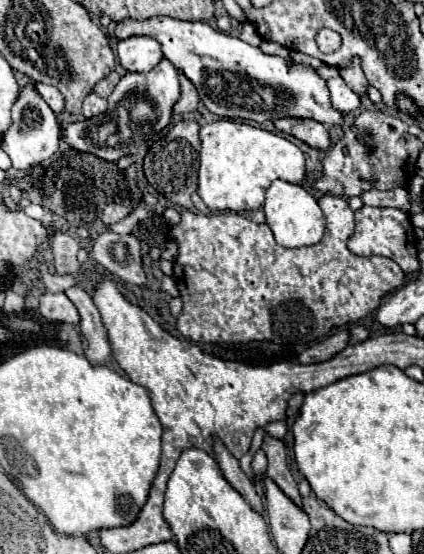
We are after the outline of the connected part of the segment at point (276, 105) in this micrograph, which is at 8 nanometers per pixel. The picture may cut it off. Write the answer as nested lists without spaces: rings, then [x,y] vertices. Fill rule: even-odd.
[[[124,18],[116,24],[118,40],[130,36],[150,36],[162,46],[162,54],[184,72],[198,88],[204,106],[220,118],[244,118],[266,122],[276,118],[314,118],[328,126],[342,126],[342,114],[332,108],[326,82],[314,68],[288,66],[278,56],[268,56],[260,48],[224,34],[206,22],[182,22],[174,18]]]

